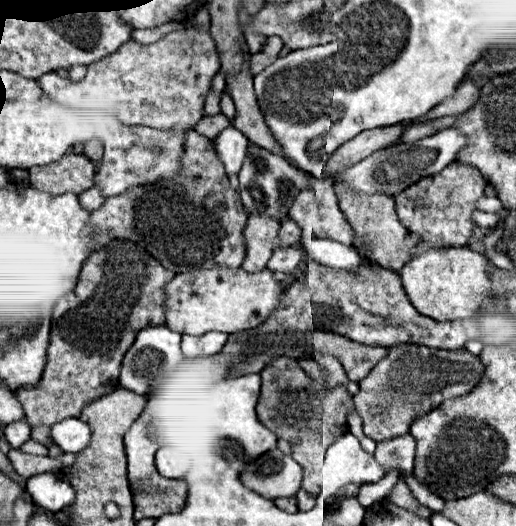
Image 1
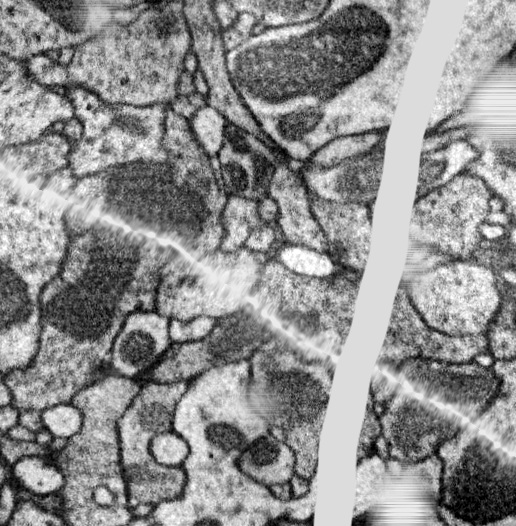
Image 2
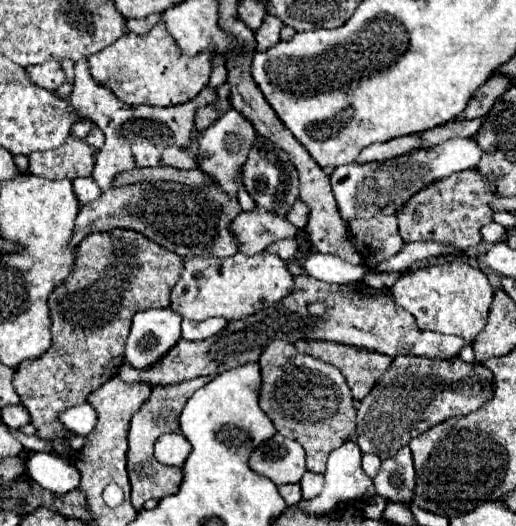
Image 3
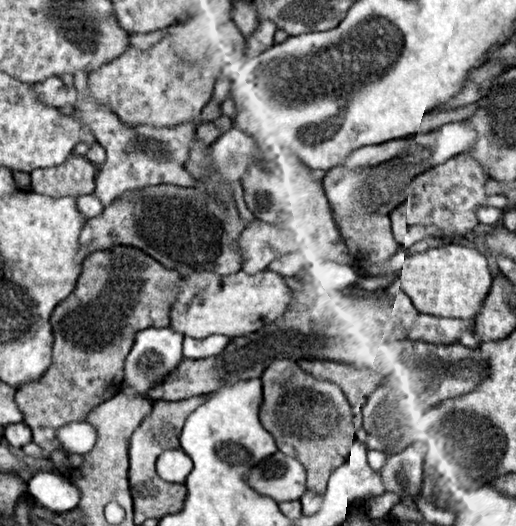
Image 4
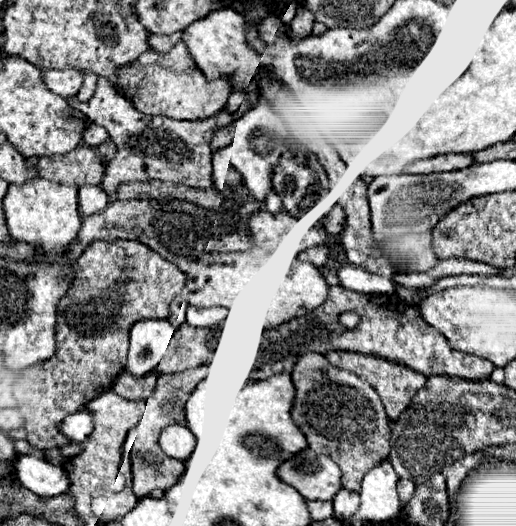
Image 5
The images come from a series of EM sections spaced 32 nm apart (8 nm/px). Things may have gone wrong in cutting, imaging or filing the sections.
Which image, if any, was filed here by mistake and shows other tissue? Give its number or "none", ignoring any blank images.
none

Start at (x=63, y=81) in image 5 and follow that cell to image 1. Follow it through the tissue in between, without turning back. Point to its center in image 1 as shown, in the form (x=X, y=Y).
(x=162, y=87)

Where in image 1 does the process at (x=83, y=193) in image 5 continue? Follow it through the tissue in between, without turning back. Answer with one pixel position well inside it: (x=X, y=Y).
(x=92, y=199)

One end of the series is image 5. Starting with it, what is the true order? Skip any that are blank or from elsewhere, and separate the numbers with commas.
5, 3, 4, 2, 1

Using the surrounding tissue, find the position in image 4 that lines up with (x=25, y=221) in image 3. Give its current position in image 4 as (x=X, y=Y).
(x=27, y=239)

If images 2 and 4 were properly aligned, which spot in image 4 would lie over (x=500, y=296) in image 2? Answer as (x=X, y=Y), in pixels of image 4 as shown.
(x=490, y=279)

